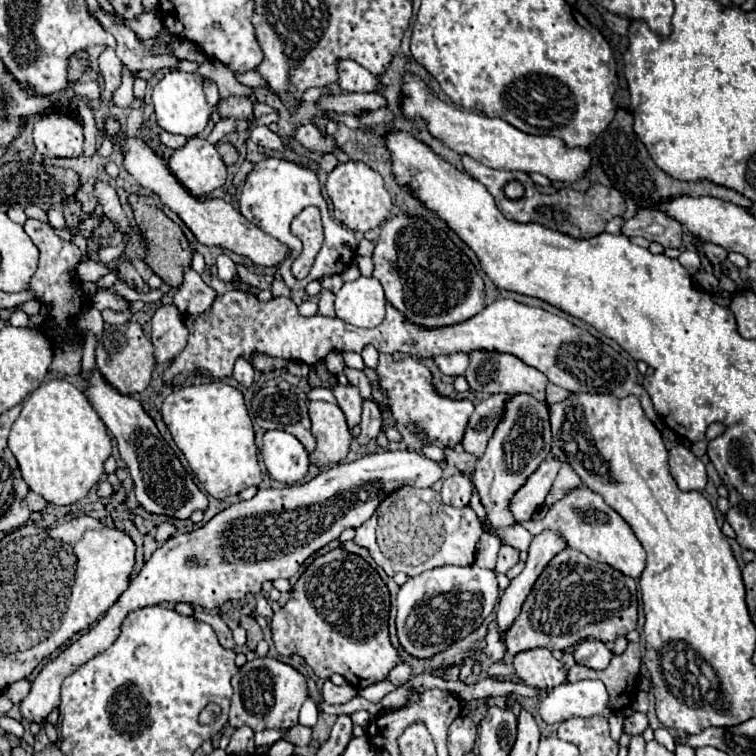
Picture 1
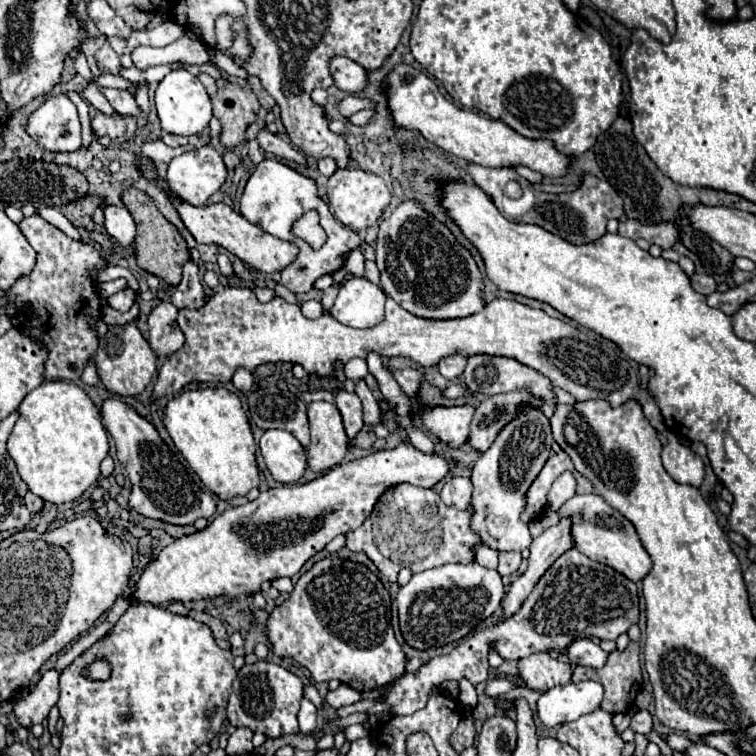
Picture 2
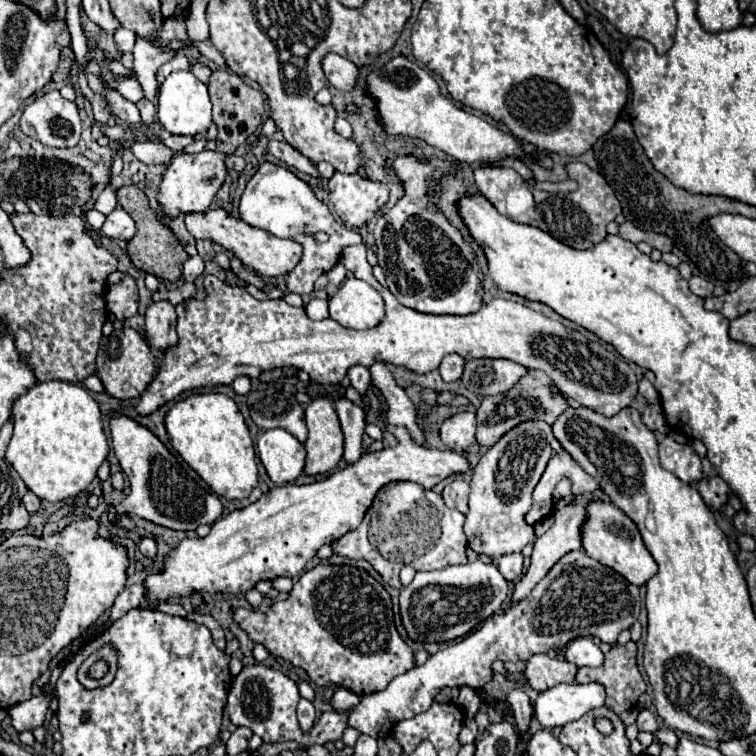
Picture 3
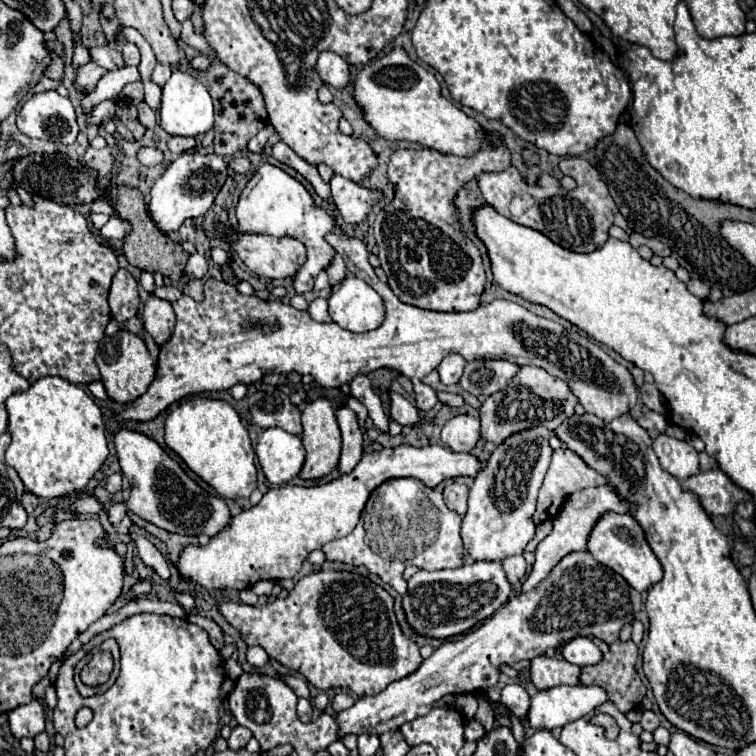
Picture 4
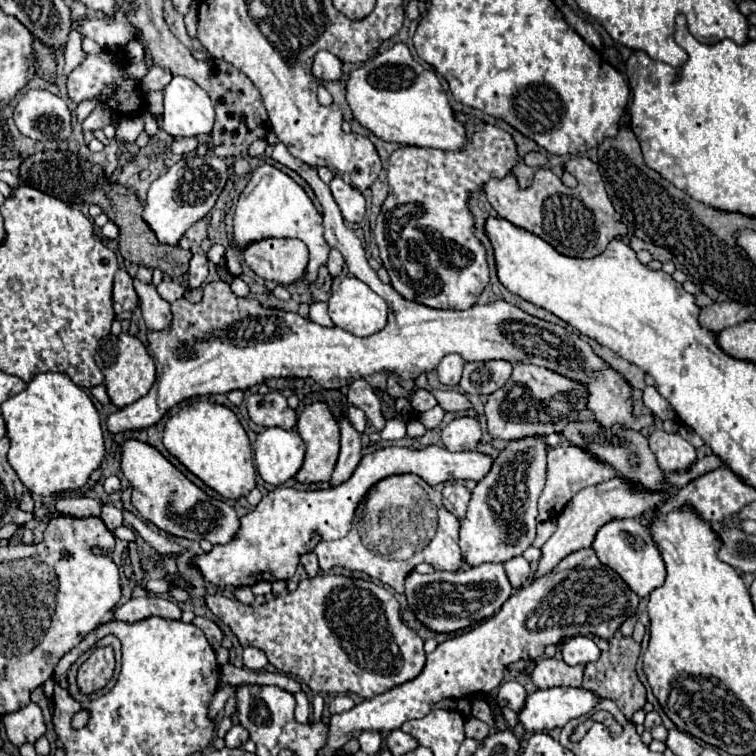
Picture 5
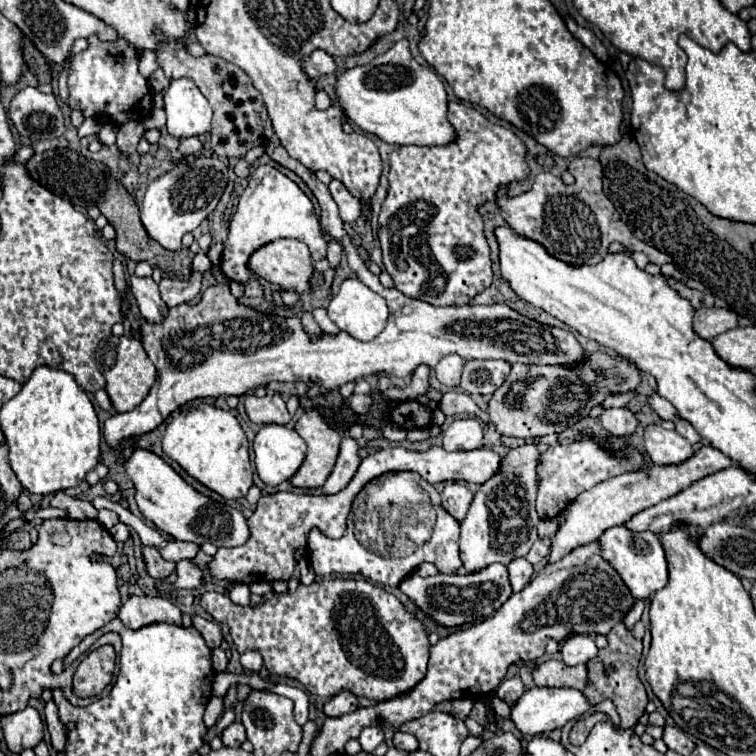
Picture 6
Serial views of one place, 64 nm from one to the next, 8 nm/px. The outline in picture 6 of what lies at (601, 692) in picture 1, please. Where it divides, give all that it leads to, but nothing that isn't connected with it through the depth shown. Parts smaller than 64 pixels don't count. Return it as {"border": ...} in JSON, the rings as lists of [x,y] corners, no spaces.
{"border":[[[532,688],[526,690],[524,696],[512,706],[512,722],[516,724],[518,730],[522,730],[522,734],[544,734],[544,732],[552,732],[554,728],[562,728],[568,720],[574,720],[582,714],[586,714],[592,708],[592,704],[588,704],[588,698],[574,688]]]}

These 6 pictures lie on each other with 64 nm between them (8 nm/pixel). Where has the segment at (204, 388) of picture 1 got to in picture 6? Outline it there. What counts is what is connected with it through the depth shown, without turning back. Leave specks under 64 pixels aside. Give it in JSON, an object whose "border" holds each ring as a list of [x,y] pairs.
{"border":[[[204,402],[198,406],[182,408],[166,426],[162,448],[192,478],[224,498],[244,498],[252,486],[254,474],[248,456],[248,438],[240,422],[228,410],[220,410]]]}

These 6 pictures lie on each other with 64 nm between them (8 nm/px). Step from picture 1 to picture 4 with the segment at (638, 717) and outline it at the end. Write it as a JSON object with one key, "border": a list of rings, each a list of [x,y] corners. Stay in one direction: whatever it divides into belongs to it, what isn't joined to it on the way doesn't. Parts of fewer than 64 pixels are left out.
{"border":[[[644,710],[644,712],[642,712],[642,718],[640,718],[640,724],[642,724],[644,730],[654,732],[660,722],[658,722],[658,716],[656,716],[652,710]]]}

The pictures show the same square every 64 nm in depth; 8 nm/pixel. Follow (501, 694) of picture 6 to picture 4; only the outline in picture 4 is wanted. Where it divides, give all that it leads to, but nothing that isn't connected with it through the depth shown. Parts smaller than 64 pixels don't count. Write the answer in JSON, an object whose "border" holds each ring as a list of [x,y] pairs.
{"border":[[[510,684],[502,690],[502,704],[508,706],[508,710],[520,720],[526,722],[526,714],[530,708],[530,696],[520,684]]]}

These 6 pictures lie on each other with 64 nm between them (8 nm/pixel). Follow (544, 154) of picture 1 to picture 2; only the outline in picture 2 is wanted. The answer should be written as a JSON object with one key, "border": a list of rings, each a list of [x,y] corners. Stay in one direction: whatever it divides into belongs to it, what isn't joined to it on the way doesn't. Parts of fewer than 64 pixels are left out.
{"border":[[[398,64],[388,74],[388,102],[394,120],[400,128],[420,130],[426,140],[434,142],[436,146],[458,158],[464,158],[466,162],[490,168],[528,166],[530,170],[536,170],[548,178],[562,178],[568,174],[572,156],[558,152],[552,140],[532,140],[520,136],[502,120],[486,118],[480,116],[478,112],[458,108],[440,94],[438,86],[424,72],[418,72],[412,66]]]}

